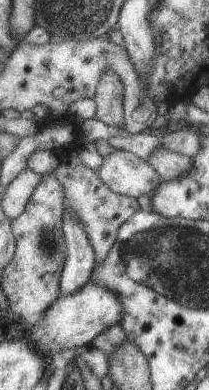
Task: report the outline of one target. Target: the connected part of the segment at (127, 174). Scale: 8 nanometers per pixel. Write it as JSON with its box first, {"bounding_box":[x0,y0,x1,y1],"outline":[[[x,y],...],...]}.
{"bounding_box":[95,145,162,199],"outline":[[[114,145],[113,152],[103,157],[103,163],[95,173],[107,189],[133,199],[139,195],[151,197],[155,185],[162,181],[147,161],[136,157],[123,145]]]}

